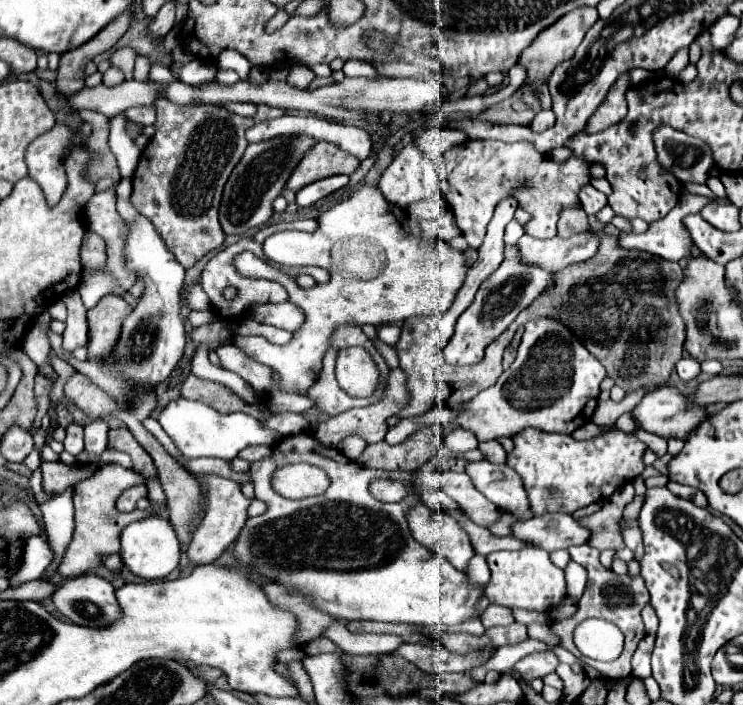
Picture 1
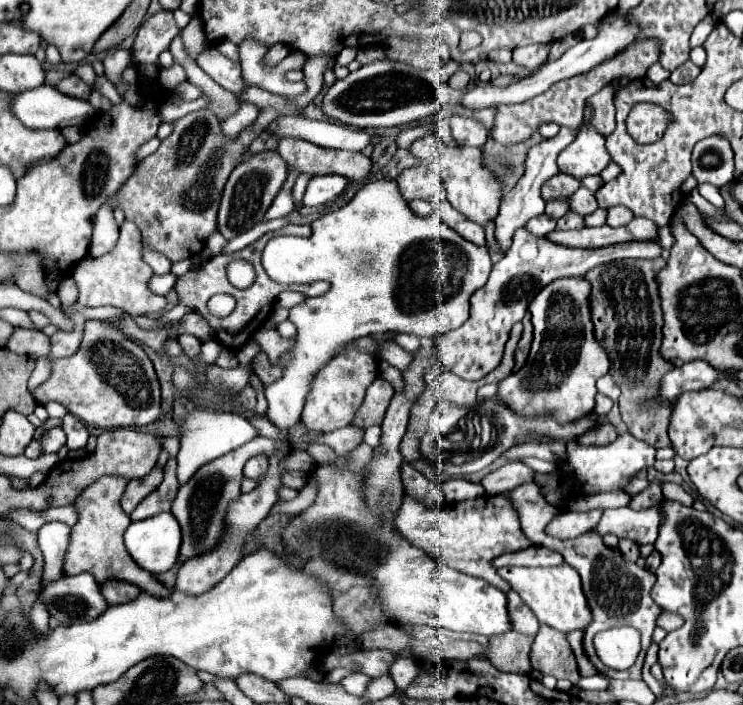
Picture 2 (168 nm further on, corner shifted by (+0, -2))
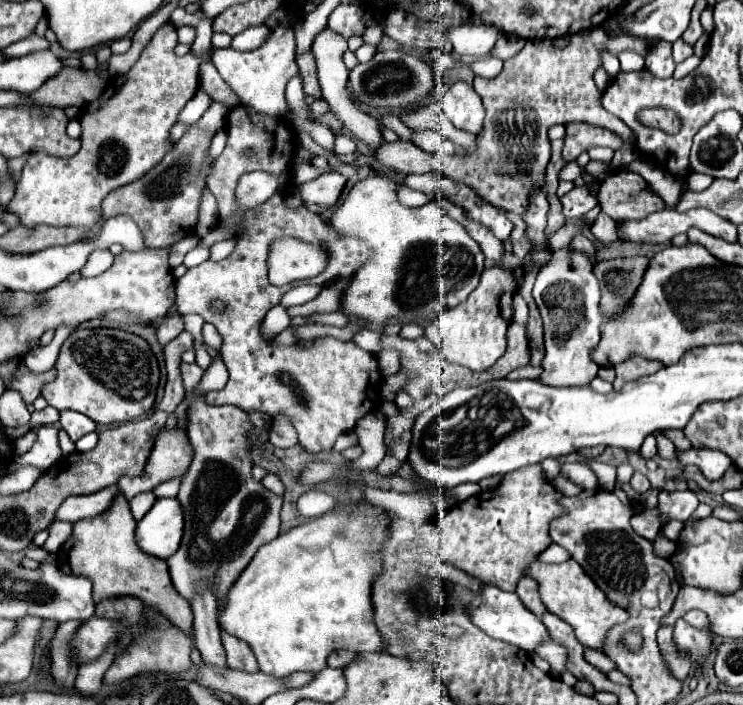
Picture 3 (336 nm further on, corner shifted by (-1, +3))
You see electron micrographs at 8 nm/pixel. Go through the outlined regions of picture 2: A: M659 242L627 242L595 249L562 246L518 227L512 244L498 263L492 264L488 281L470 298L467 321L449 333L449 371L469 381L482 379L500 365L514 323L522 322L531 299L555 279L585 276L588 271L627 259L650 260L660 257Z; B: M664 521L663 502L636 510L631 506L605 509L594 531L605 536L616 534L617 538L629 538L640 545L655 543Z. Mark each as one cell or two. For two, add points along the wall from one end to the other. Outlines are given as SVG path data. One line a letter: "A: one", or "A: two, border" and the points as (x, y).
A: one
B: one

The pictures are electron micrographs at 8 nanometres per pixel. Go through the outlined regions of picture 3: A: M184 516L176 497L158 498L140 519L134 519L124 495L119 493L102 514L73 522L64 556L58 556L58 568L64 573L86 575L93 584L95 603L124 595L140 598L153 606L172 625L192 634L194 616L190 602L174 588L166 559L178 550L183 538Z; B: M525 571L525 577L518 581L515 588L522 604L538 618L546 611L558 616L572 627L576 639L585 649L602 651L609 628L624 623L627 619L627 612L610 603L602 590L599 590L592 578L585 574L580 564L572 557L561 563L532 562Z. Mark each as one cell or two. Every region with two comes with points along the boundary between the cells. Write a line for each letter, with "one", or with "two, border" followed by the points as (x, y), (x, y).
A: two, border (137, 520), (134, 526), (134, 540), (137, 547), (151, 556), (164, 560)
B: two, border (525, 577), (530, 577), (536, 583), (539, 599), (547, 610)

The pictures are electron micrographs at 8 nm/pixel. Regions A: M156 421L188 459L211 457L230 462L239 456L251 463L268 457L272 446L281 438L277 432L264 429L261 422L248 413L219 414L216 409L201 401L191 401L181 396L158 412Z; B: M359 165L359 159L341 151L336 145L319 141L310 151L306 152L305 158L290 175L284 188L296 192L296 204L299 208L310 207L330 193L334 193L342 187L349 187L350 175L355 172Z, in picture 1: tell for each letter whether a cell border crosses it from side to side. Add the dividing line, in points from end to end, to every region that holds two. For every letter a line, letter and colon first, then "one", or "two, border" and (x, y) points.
A: two, border (271, 446), (249, 445), (243, 448), (238, 455)
B: two, border (349, 175), (340, 173), (324, 176), (305, 184), (295, 191)

